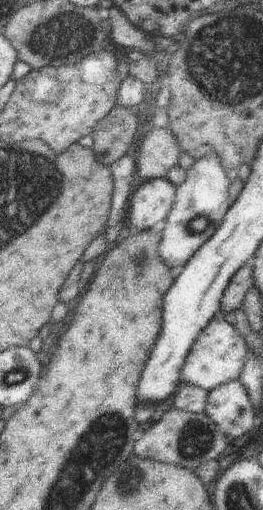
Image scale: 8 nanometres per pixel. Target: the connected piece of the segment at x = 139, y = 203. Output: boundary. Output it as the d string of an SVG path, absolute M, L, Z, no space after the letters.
M157 177L148 180L139 186L139 189L130 195L127 216L128 227L133 233L140 233L155 226L159 221L164 221L171 210L175 200L176 186L167 177Z

